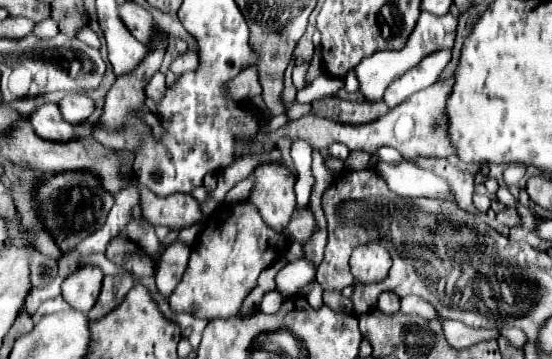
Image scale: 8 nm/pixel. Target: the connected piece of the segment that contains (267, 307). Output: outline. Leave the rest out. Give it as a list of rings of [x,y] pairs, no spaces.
[[[267,292],[261,302],[261,312],[263,314],[277,314],[277,310],[281,308],[281,302],[283,302],[283,296],[279,292]]]

